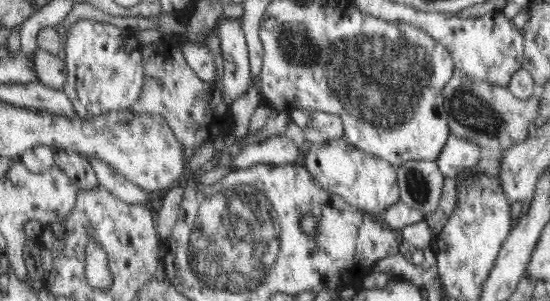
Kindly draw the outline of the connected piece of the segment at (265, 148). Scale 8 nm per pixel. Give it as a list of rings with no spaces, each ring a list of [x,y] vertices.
[[[287,135],[272,136],[241,148],[238,156],[230,163],[230,167],[233,171],[239,171],[259,164],[278,166],[294,164],[299,159],[299,150],[299,146]]]

